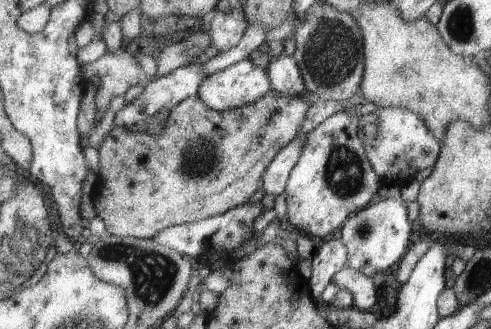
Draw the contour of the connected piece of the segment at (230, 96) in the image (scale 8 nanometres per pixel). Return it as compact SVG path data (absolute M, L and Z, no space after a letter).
M249 58L207 76L198 96L209 108L225 111L254 104L271 90L268 70Z

